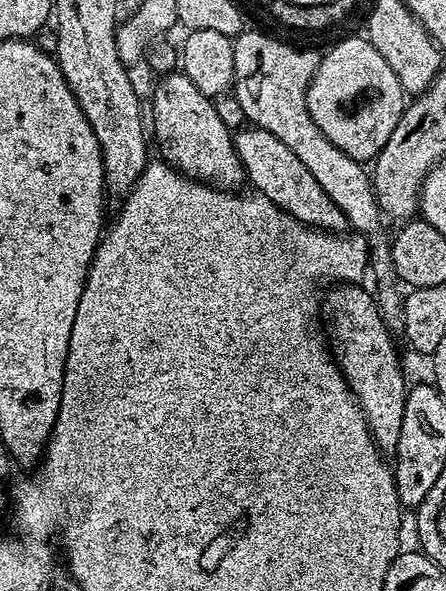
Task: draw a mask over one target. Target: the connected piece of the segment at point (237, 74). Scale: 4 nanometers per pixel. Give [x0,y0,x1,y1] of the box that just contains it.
[232,30,382,235]

